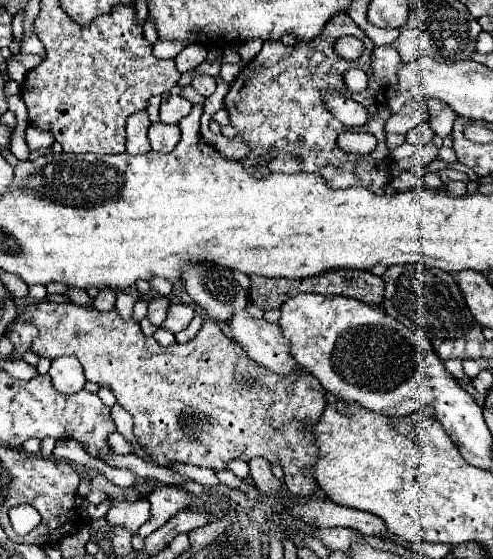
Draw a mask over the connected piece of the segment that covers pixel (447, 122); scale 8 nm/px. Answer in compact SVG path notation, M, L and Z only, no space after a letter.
M443 105L443 109L433 115L429 121L431 121L431 127L433 131L439 135L439 137L449 137L451 135L451 129L453 129L453 121L455 121L457 113L453 113L453 109L449 105Z

